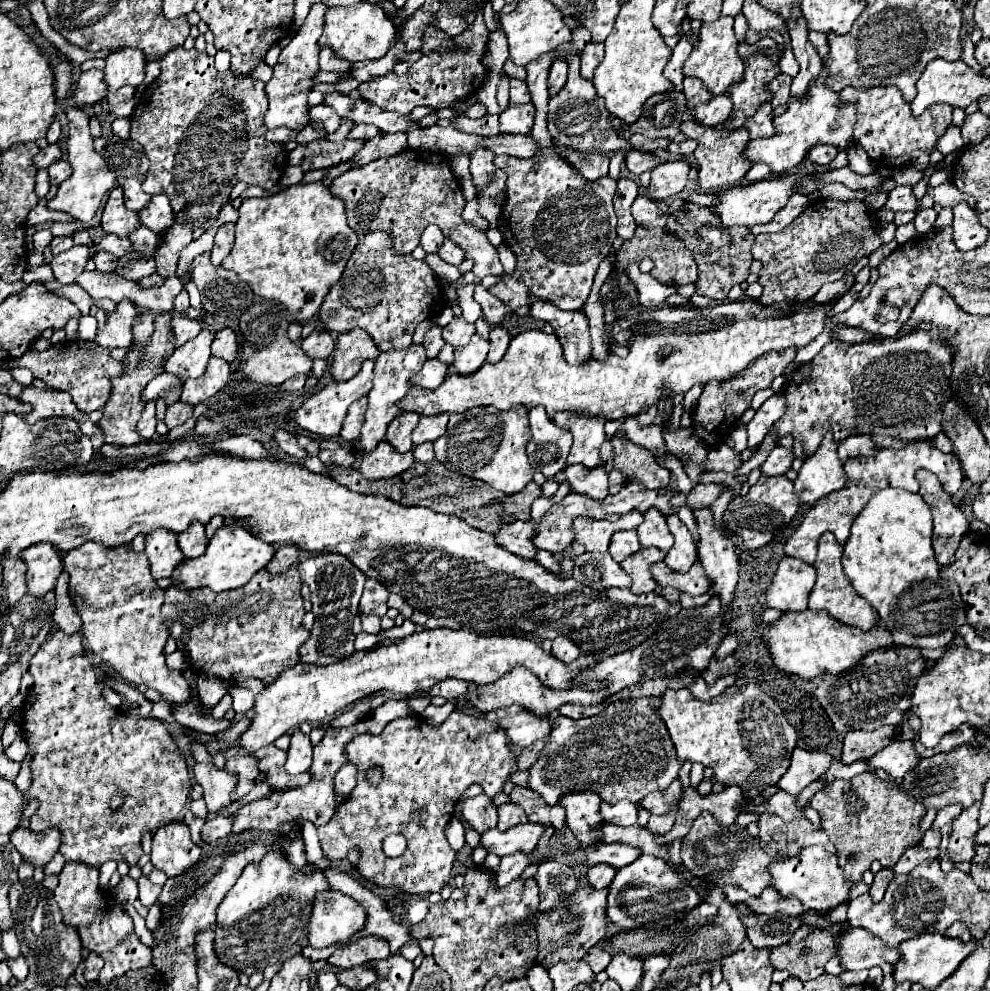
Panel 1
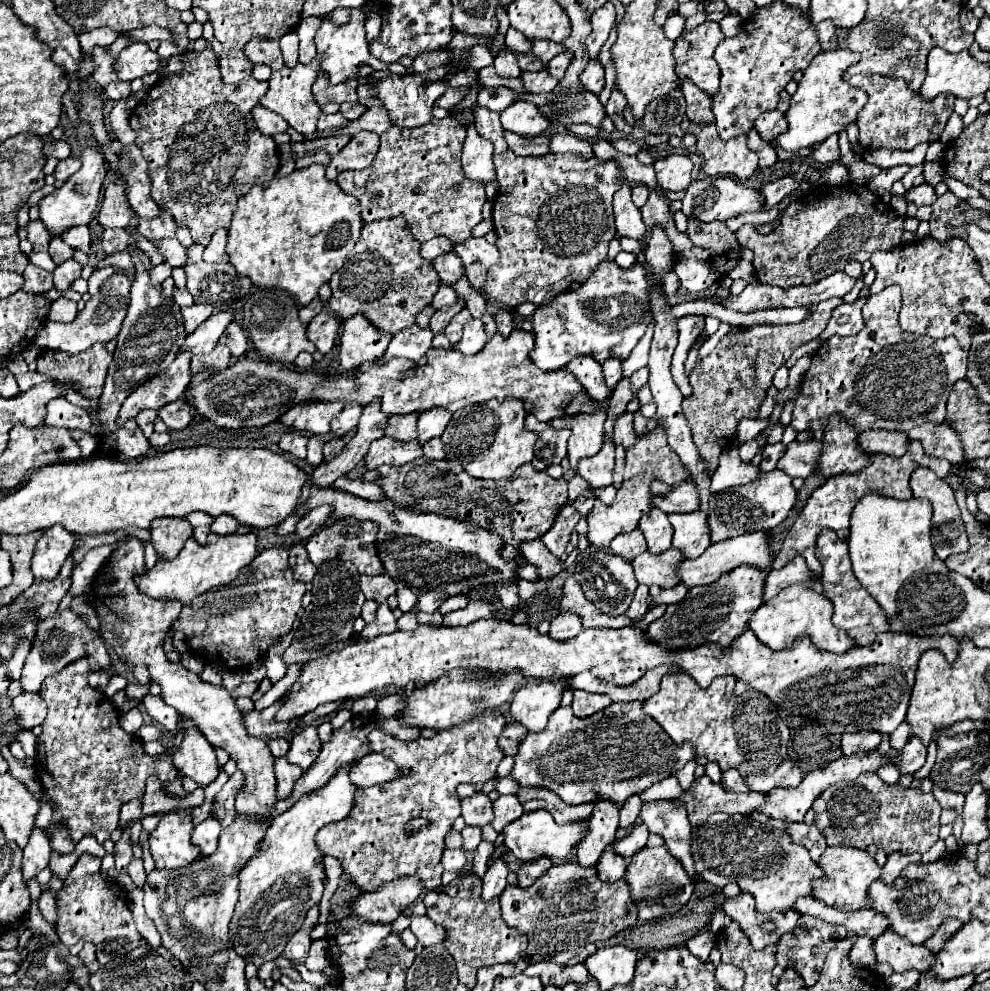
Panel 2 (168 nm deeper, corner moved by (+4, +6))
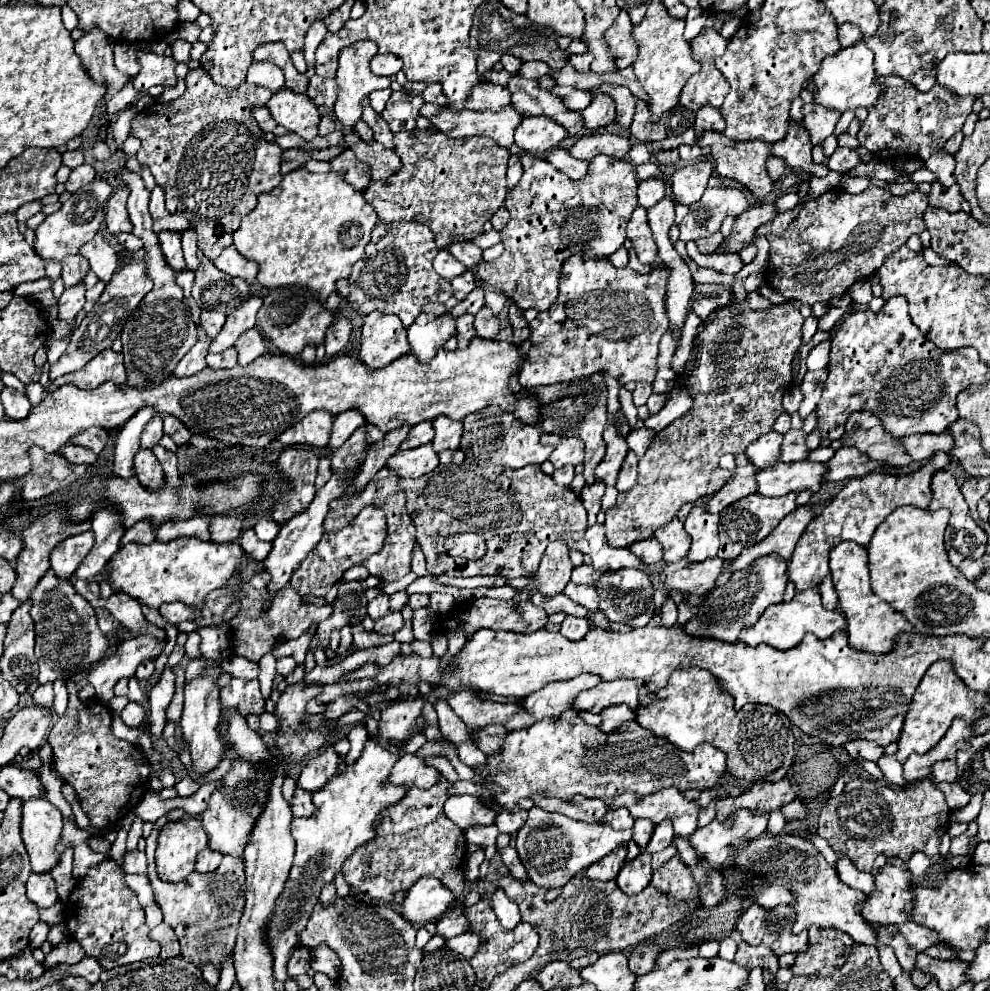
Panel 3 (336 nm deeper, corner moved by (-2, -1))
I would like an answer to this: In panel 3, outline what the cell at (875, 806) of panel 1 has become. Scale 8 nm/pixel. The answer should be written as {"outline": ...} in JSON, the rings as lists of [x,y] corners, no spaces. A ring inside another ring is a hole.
{"outline":[[[856,778],[844,786],[844,792],[830,798],[818,820],[818,836],[826,838],[834,852],[842,852],[854,860],[856,868],[872,870],[874,858],[878,854],[898,856],[908,860],[912,852],[924,852],[934,858],[940,852],[942,834],[946,834],[950,824],[950,808],[946,806],[944,794],[932,784],[932,780],[922,780],[922,788],[894,792],[884,782]]]}

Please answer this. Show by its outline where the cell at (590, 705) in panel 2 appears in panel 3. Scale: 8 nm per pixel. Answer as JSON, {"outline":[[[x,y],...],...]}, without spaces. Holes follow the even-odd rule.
{"outline":[[[622,704],[622,706],[608,706],[608,708],[604,708],[602,710],[602,714],[600,714],[600,718],[602,718],[602,724],[598,726],[602,732],[612,732],[612,730],[616,730],[622,722],[626,722],[626,720],[630,720],[630,718],[636,718],[636,714],[626,706],[626,704]]]}

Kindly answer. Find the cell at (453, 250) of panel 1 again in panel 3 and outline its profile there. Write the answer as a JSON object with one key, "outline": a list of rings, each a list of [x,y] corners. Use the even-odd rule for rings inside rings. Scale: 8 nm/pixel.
{"outline":[[[466,270],[464,274],[452,278],[450,284],[452,284],[452,288],[454,288],[454,298],[456,298],[456,300],[464,300],[466,294],[470,294],[470,292],[476,288],[474,274],[472,274],[470,270]]]}

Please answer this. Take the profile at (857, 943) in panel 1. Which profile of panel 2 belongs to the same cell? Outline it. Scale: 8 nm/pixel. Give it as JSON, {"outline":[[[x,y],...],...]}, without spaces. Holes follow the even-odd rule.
{"outline":[[[892,929],[876,937],[874,951],[876,951],[876,959],[880,963],[882,961],[890,963],[896,973],[902,973],[908,969],[918,969],[920,973],[928,973],[934,961],[932,951],[928,951],[924,945],[912,945],[906,937],[900,937]]]}

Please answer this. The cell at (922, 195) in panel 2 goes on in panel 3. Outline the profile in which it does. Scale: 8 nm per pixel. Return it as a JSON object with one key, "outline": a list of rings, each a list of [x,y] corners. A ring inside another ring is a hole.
{"outline":[[[934,182],[932,190],[928,194],[928,204],[932,208],[942,208],[948,212],[958,212],[960,200],[962,200],[962,194],[960,194],[960,188],[956,184],[952,184],[948,190],[944,190],[938,182]]]}

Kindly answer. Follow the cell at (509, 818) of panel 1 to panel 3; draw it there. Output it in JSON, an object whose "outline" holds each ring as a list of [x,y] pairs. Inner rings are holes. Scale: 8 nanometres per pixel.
{"outline":[[[502,810],[502,812],[496,816],[496,826],[498,826],[498,830],[500,830],[502,834],[514,834],[514,832],[518,832],[518,830],[524,826],[526,816],[528,816],[526,810],[514,810],[514,812]]]}

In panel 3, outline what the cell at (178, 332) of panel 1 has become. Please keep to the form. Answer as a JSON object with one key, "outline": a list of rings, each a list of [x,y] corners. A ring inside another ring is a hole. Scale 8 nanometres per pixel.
{"outline":[[[204,310],[200,314],[200,326],[210,338],[214,338],[220,332],[224,320],[226,320],[226,316],[220,314],[220,312],[214,312],[214,310]]]}

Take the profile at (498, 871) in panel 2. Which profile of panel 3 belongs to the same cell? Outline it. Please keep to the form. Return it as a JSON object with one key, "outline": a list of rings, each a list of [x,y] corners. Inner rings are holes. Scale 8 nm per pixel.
{"outline":[[[496,888],[494,896],[492,896],[492,908],[498,916],[498,922],[504,928],[514,928],[520,922],[520,914],[518,914],[518,906],[514,902],[508,900],[508,896],[502,892],[502,888]]]}

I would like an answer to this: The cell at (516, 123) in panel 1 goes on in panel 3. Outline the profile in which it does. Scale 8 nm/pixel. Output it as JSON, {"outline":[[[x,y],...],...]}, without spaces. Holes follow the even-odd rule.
{"outline":[[[526,116],[514,132],[516,146],[532,156],[544,156],[548,150],[556,148],[568,136],[550,116]]]}

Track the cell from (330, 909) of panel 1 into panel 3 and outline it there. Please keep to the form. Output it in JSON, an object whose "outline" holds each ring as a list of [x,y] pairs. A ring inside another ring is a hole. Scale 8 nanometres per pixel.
{"outline":[[[422,878],[406,892],[400,904],[400,916],[412,924],[436,922],[448,908],[454,908],[458,898],[442,886],[440,880]]]}

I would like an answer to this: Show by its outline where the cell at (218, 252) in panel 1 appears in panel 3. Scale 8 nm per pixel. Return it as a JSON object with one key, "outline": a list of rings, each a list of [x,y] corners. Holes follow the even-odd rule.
{"outline":[[[228,246],[222,250],[222,254],[214,260],[214,266],[230,276],[240,276],[244,278],[248,284],[254,282],[256,278],[256,268],[250,260],[246,260],[244,256],[238,254],[238,250],[234,246]]]}

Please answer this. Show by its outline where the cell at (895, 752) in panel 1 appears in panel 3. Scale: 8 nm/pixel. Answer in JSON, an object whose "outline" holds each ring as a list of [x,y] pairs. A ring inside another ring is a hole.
{"outline":[[[954,760],[934,762],[934,764],[930,766],[930,780],[932,780],[932,782],[954,782],[954,780],[956,780]]]}

